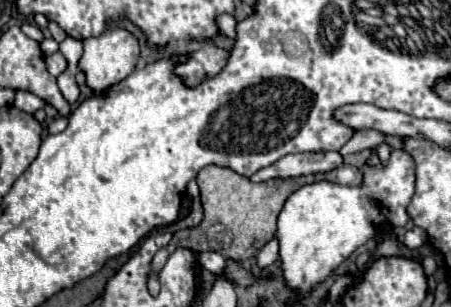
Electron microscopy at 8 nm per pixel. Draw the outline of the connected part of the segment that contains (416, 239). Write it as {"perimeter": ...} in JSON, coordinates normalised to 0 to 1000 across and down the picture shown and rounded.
{"perimeter":[[[916,736],[916,743],[907,743],[902,756],[898,756],[898,775],[894,775],[894,795],[902,801],[902,808],[929,808],[929,801],[938,801],[942,795],[942,756],[933,749],[933,743],[925,743],[925,736]]]}

